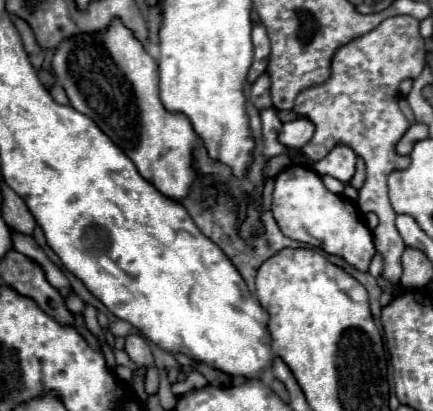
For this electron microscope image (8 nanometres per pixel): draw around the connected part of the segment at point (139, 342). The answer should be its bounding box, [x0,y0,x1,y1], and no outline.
[125,334,153,366]

